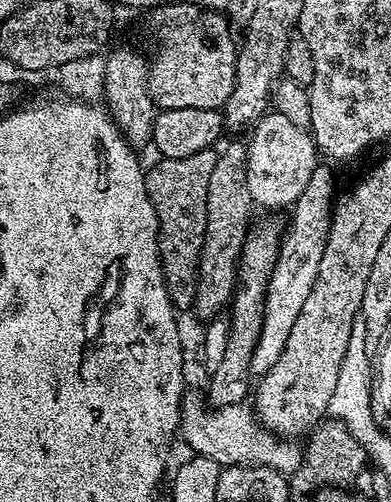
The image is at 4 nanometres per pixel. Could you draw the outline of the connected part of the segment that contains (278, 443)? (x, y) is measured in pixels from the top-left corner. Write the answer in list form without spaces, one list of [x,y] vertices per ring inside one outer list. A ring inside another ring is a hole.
[[[192,389],[182,395],[178,436],[187,443],[190,452],[213,459],[222,467],[269,467],[290,475],[301,466],[302,448],[293,444],[296,442],[292,440],[266,431],[248,404],[236,403],[210,409],[204,396]]]

